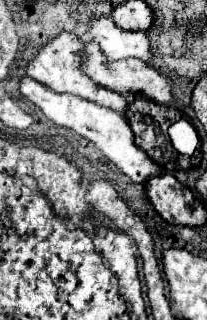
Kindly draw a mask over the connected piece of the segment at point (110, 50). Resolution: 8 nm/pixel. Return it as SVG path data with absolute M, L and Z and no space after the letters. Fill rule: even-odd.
M109 18L91 20L91 36L101 46L107 60L125 60L139 58L151 62L153 54L149 48L149 38L145 32L125 32L115 26Z

